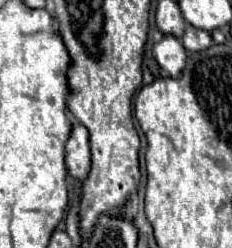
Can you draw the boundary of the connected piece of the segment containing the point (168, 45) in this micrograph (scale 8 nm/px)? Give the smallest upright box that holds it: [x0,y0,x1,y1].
[153,35,187,77]

